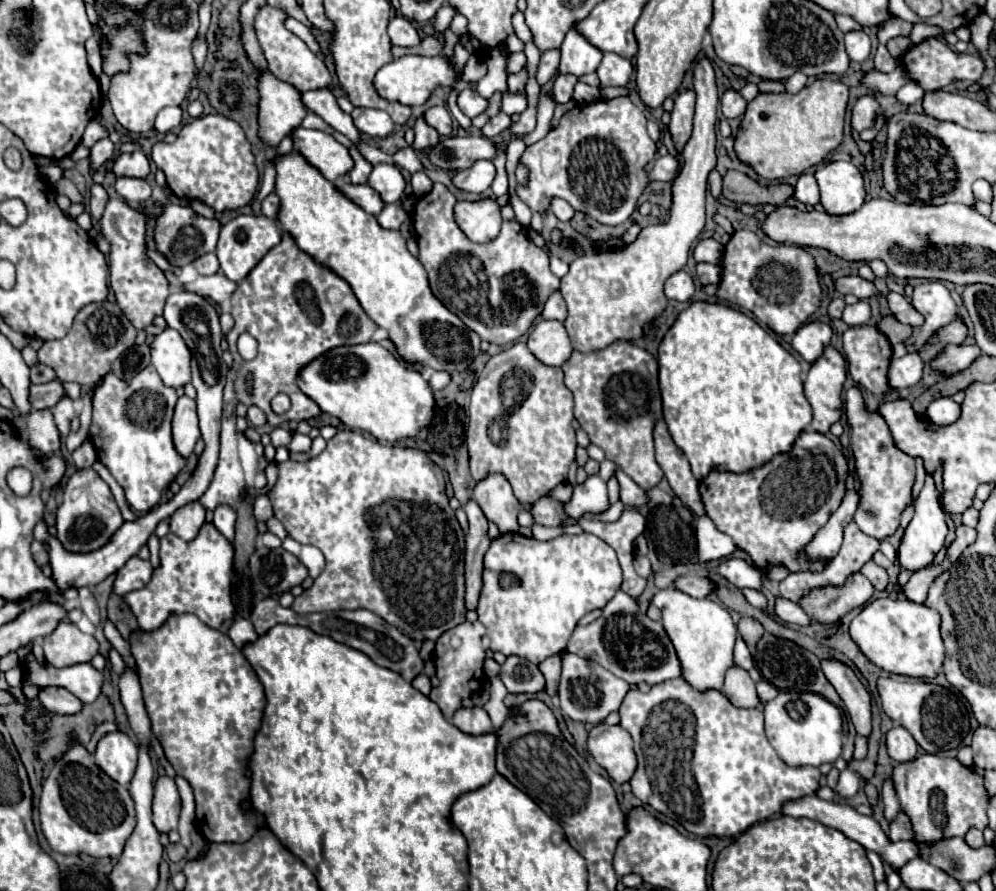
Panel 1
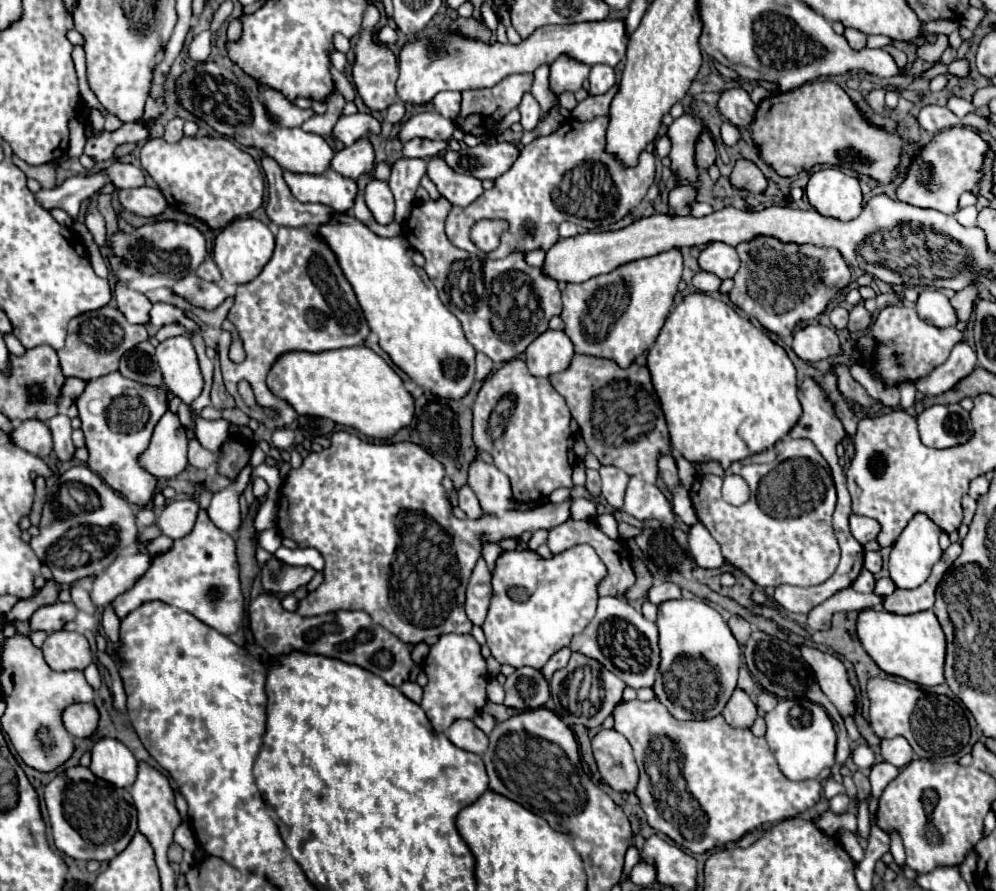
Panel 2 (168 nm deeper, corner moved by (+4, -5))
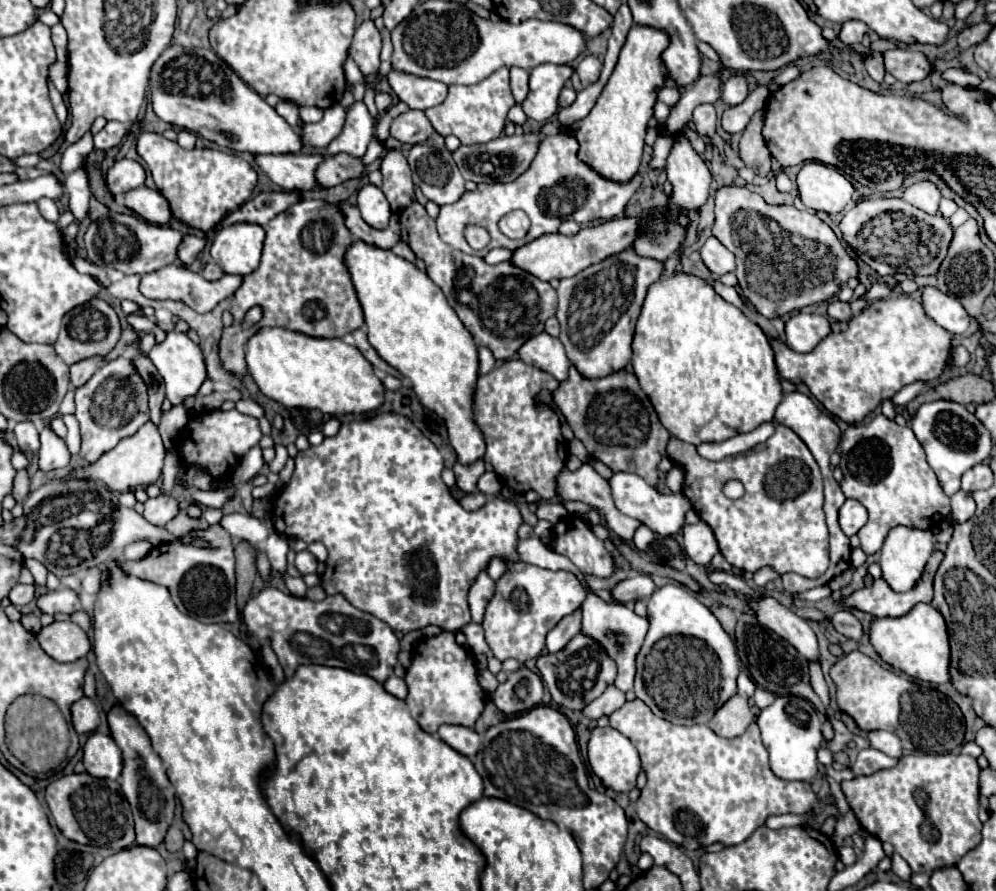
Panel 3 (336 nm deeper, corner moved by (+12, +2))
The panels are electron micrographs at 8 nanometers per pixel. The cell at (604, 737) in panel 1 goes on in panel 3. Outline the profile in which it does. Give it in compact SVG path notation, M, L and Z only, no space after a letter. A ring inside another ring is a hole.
M595 728L589 740L589 764L601 782L617 792L635 788L641 760L637 748L615 728Z

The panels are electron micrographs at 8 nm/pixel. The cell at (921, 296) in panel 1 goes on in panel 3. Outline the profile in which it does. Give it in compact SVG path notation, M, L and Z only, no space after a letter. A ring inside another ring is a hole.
M927 286L923 290L923 308L927 316L931 316L939 326L943 326L953 336L959 336L969 328L971 316L961 306L961 302L957 298L939 292L937 288Z

